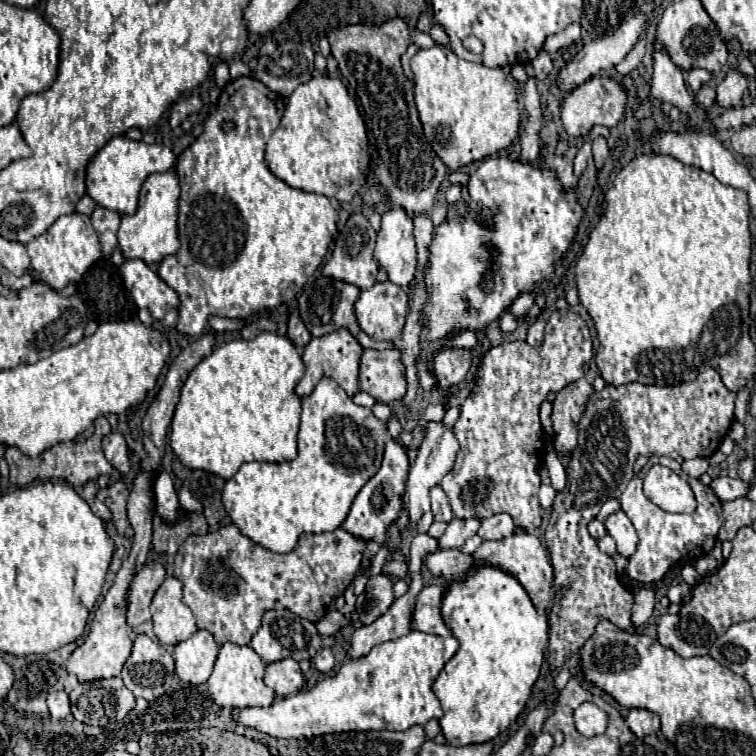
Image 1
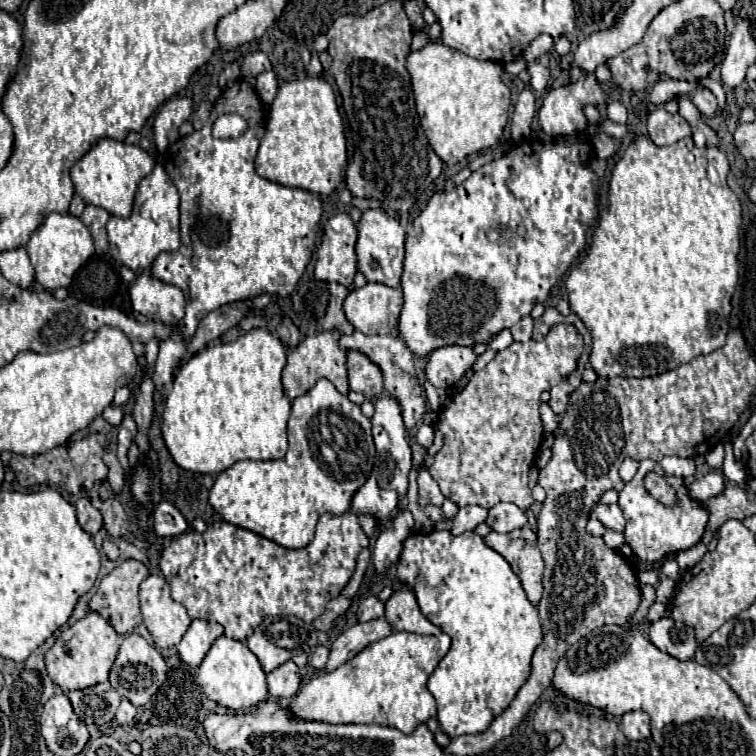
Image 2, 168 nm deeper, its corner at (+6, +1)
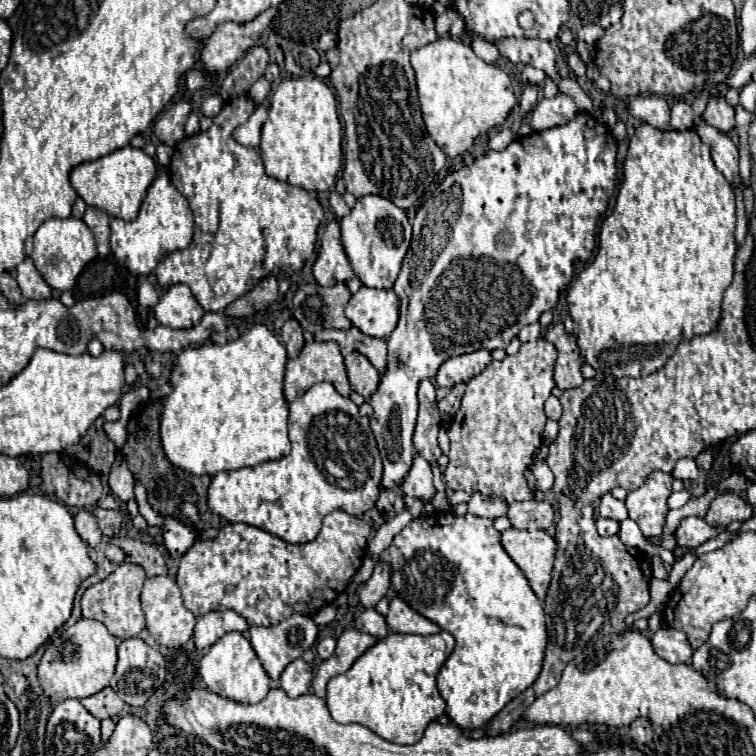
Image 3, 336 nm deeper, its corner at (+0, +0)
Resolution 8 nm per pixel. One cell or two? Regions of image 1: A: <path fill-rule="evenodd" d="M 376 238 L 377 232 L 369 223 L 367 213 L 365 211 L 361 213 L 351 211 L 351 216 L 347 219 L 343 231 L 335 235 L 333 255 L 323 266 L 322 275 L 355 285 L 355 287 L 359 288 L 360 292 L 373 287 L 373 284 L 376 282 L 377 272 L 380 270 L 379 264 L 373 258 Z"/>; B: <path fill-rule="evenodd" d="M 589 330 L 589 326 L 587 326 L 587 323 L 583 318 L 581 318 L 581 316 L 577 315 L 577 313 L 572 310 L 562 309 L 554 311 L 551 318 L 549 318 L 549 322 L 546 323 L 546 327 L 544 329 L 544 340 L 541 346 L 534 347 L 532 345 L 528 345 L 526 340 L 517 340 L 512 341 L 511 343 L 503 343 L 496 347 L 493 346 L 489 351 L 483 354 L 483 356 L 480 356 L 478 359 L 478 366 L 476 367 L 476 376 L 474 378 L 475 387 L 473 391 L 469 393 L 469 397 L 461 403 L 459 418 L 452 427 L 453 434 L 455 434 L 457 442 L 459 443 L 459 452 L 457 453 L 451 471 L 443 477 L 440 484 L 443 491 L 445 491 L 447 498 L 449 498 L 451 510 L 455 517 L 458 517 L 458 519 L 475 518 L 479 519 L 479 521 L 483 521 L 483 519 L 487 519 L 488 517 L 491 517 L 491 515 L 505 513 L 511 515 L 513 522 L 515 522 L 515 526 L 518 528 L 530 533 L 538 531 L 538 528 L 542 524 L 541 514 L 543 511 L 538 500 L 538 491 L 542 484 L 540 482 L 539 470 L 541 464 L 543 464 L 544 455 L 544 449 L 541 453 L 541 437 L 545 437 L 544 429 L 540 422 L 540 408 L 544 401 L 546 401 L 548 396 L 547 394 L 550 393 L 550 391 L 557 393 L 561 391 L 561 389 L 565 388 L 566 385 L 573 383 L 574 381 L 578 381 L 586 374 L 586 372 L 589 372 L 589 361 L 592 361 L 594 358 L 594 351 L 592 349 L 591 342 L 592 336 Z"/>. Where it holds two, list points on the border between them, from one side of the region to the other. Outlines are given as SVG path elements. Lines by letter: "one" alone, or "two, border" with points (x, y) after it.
A: one
B: one

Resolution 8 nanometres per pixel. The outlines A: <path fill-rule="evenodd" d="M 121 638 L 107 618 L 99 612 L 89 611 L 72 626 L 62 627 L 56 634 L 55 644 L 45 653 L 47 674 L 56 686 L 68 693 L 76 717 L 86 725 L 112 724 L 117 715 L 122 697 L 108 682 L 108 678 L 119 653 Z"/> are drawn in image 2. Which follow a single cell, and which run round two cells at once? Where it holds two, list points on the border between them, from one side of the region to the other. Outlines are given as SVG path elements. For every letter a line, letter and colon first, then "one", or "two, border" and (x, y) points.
A: two, border (107, 681), (95, 683), (82, 689), (72, 689), (67, 692)

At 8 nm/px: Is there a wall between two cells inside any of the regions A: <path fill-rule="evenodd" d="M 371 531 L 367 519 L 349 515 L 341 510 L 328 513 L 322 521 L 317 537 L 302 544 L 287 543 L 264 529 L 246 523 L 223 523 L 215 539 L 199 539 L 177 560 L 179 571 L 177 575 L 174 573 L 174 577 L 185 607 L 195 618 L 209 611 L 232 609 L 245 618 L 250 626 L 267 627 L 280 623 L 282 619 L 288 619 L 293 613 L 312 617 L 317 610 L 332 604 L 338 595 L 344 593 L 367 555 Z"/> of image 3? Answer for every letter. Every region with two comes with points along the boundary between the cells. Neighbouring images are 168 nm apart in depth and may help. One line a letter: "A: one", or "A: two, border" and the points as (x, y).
A: one

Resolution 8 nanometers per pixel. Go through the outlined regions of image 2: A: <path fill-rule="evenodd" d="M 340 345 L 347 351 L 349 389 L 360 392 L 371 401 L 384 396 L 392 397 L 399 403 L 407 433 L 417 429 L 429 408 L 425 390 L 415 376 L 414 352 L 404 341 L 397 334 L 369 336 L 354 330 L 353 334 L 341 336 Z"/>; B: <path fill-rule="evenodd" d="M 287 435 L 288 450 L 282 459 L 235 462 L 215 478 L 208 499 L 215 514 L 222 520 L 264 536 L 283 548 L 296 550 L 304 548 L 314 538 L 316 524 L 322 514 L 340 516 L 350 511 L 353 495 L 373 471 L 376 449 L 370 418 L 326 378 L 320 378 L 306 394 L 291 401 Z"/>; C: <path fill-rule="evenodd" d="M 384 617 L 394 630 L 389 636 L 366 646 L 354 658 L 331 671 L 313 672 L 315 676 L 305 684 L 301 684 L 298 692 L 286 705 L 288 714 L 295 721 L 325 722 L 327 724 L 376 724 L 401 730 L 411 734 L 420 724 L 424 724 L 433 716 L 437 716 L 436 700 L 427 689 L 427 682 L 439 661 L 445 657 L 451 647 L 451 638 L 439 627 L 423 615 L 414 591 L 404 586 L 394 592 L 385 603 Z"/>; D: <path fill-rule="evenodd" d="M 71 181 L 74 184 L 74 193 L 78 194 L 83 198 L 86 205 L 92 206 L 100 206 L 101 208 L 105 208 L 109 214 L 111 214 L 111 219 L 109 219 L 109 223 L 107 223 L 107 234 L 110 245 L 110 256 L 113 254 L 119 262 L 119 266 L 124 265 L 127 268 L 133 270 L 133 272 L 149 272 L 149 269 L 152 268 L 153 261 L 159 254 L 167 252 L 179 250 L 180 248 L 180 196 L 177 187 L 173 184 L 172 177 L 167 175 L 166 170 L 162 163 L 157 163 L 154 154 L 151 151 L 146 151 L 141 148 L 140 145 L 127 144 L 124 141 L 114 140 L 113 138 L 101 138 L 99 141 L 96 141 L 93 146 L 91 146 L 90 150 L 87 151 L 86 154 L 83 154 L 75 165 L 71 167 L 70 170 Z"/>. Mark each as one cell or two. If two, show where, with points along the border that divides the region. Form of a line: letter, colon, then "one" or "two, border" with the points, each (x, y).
A: two, border (347, 351), (349, 349), (357, 349), (364, 353), (379, 368), (387, 395)
B: one
C: two, border (394, 631), (404, 630), (423, 634), (442, 632)
D: two, border (156, 162), (151, 171), (137, 184), (131, 213), (127, 217), (112, 215)

